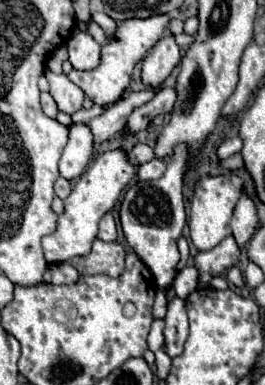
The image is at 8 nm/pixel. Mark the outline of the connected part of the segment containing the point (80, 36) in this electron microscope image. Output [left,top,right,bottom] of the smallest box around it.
[70,32,100,70]

